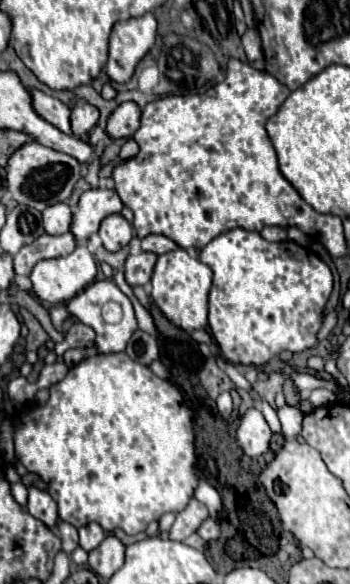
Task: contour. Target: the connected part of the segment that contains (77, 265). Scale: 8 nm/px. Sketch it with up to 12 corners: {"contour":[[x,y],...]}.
{"contour":[[86,245],[38,261],[30,289],[40,301],[66,303],[96,279]]}

